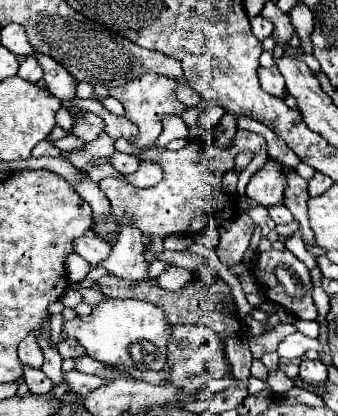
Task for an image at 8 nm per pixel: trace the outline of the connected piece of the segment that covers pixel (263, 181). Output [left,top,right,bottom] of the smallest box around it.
[247,160,287,208]

